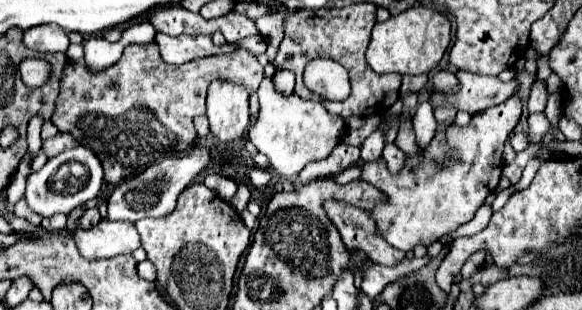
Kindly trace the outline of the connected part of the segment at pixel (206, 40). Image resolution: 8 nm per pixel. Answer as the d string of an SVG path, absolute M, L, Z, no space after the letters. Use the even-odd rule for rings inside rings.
M157 33L155 41L161 49L163 61L169 63L169 65L181 65L181 63L193 61L193 59L199 59L199 57L231 53L231 51L237 49L235 43L225 43L221 47L213 45L211 35L169 37L169 35Z

